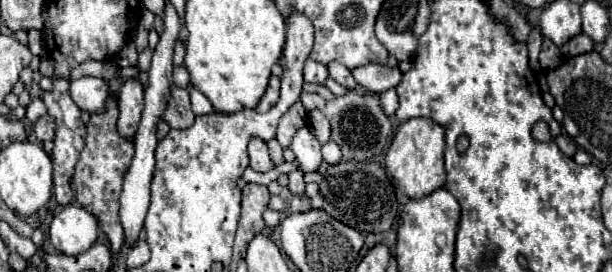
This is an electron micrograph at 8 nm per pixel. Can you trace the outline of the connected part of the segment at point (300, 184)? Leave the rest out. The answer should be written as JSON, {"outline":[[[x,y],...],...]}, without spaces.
{"outline":[[[301,171],[289,173],[289,189],[295,195],[303,195],[305,193],[305,179],[303,179],[303,173]]]}

